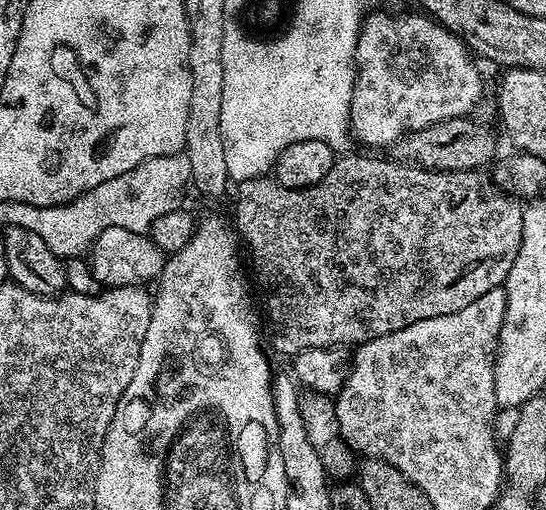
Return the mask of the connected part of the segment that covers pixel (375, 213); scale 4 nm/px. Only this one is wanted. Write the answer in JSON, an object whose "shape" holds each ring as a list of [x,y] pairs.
{"shape":[[[346,153],[335,158],[332,169],[328,169],[328,174],[324,176],[324,181],[299,191],[280,185],[273,177],[249,179],[237,184],[236,187],[238,196],[234,199],[235,215],[232,223],[245,250],[246,247],[250,250],[250,263],[254,266],[258,287],[262,290],[263,301],[266,302],[270,339],[274,342],[275,349],[287,357],[317,347],[338,349],[346,345],[342,343],[351,343],[351,345],[366,343],[370,339],[384,337],[400,329],[408,329],[408,325],[416,325],[416,321],[428,321],[432,317],[444,317],[448,313],[456,313],[456,309],[464,309],[464,305],[472,305],[476,297],[484,297],[488,289],[503,286],[508,277],[508,269],[512,269],[512,261],[516,261],[516,253],[520,253],[523,204],[515,196],[503,191],[487,176],[486,180],[481,170],[429,171],[423,167],[395,163],[388,157],[373,159],[370,156],[373,154],[370,153],[350,154]]]}

